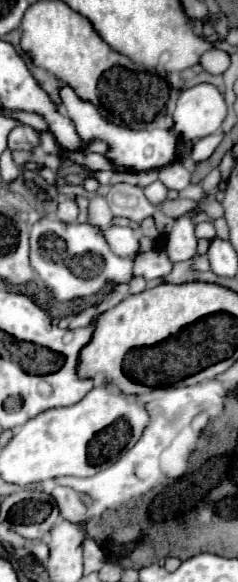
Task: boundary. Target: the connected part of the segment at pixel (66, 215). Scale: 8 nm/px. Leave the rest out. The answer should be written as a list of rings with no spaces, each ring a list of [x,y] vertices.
[[[61,200],[59,204],[59,210],[57,210],[57,218],[63,220],[63,222],[77,222],[77,216],[79,216],[79,208],[75,204],[75,200]]]

